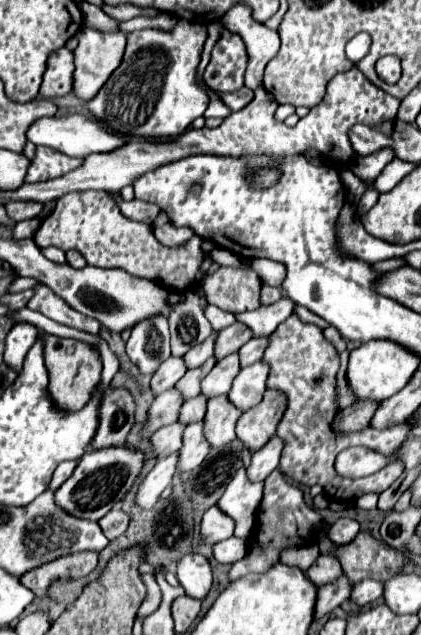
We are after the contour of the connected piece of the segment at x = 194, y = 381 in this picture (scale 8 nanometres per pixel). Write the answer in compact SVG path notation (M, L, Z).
M208 358L200 368L194 368L194 370L188 370L182 380L176 384L176 388L180 388L180 392L184 392L184 398L192 398L196 394L200 394L200 382L202 378L212 370L212 366L216 364L216 358Z

